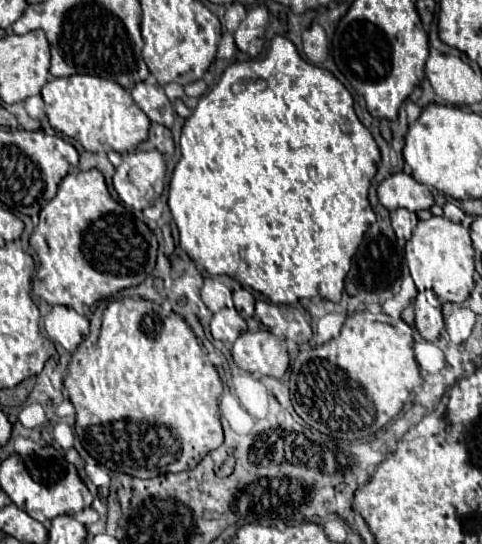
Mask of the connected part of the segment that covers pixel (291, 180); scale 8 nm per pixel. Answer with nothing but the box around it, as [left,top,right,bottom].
[169,36,381,304]

